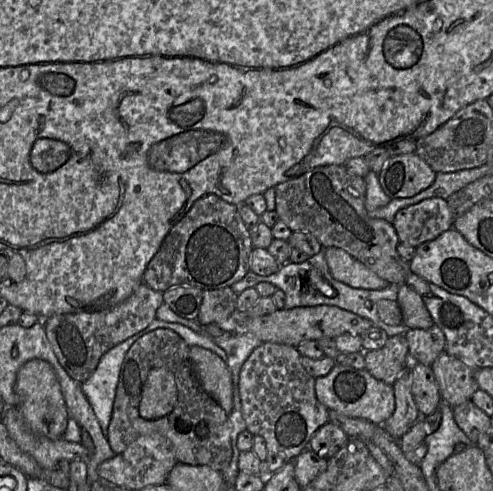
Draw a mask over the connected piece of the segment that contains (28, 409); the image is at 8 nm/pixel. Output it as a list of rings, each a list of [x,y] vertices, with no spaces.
[[[27,361],[17,372],[14,390],[20,397],[18,409],[34,433],[50,439],[63,438],[69,414],[56,373],[47,361]]]

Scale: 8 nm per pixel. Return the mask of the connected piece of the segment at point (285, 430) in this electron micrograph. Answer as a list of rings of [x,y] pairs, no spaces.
[[[263,342],[251,352],[240,370],[238,388],[242,415],[246,429],[254,436],[262,436],[266,441],[267,457],[263,465],[269,473],[279,471],[306,450],[313,434],[329,421],[328,409],[316,397],[315,378],[304,369],[300,357],[294,346]]]

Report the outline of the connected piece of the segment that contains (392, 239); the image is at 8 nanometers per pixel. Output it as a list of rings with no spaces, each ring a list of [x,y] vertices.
[[[344,165],[316,167],[299,177],[280,183],[275,188],[275,211],[279,219],[292,232],[301,231],[312,234],[323,248],[336,247],[346,251],[377,276],[388,283],[400,285],[412,273],[409,262],[403,260],[397,253],[399,238],[393,224],[372,218],[365,208],[366,183],[365,179],[350,173]]]

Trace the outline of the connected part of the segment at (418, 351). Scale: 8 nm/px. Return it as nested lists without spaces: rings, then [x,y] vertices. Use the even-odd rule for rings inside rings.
[[[436,324],[428,329],[408,328],[404,336],[408,342],[409,357],[413,362],[431,367],[445,351],[445,336]]]

